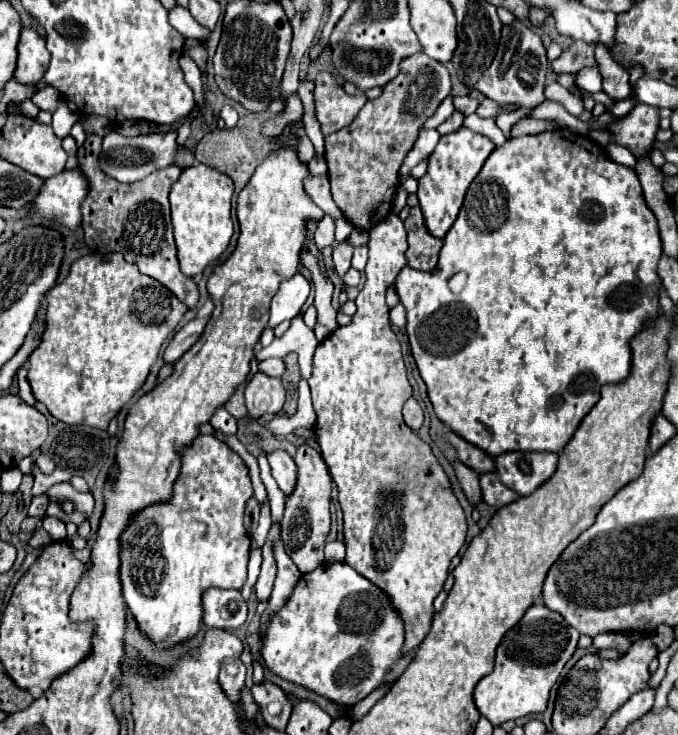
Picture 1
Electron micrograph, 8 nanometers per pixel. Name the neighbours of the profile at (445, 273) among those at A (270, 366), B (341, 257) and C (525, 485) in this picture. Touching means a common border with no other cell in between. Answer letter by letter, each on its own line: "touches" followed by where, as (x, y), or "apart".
A: apart
B: apart
C: touches (525, 451)

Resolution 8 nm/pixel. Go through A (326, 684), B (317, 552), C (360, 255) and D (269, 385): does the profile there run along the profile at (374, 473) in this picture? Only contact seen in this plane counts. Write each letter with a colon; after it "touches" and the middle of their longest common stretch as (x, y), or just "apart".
A: touches (387, 594)
B: touches (326, 463)
C: touches (367, 257)
D: apart

